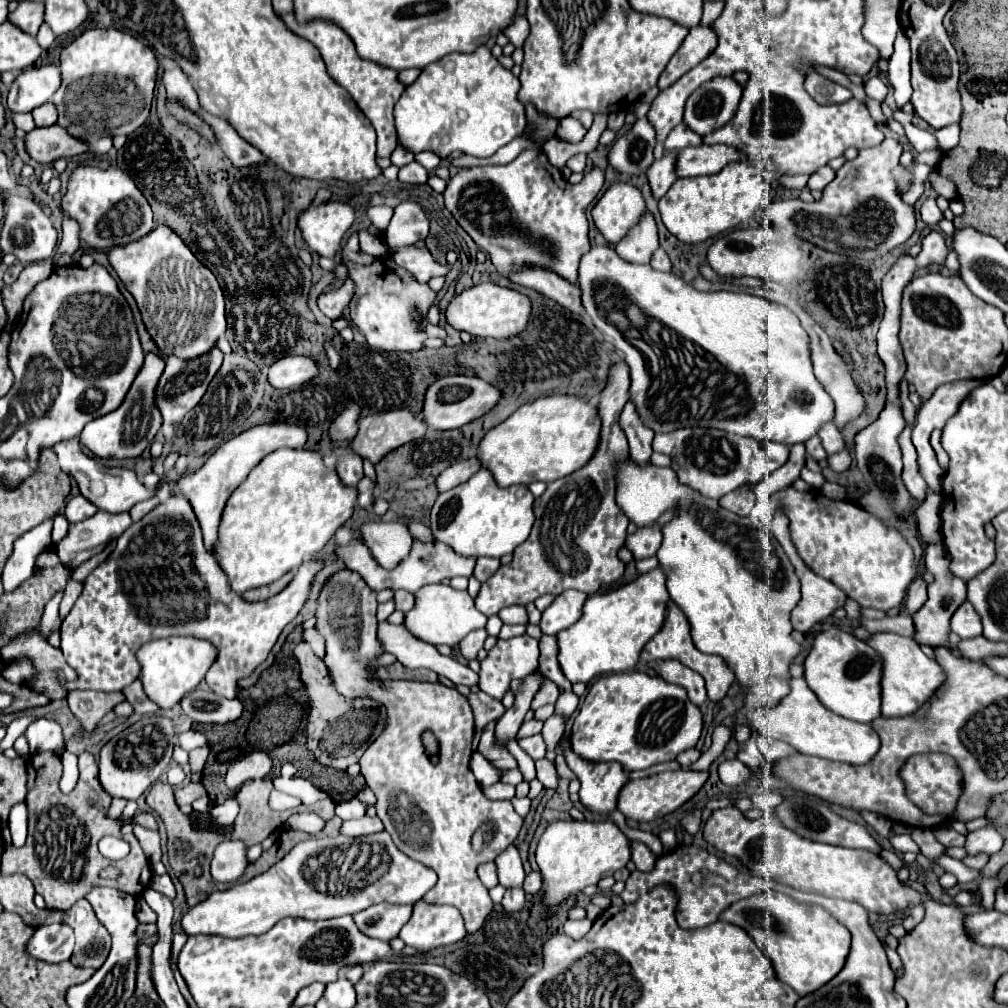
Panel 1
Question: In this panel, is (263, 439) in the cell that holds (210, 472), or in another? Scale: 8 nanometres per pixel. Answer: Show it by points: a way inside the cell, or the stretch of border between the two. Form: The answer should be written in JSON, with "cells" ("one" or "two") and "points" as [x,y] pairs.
{"cells":"one","points":[[240,449]]}

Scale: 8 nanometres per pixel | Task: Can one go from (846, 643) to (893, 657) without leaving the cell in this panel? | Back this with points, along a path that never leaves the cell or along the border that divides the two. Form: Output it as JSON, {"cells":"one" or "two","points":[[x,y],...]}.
{"cells":"two","points":[[866,641],[872,648],[874,648],[874,650],[877,650],[882,655],[883,658],[884,667],[882,678],[881,715]]}

